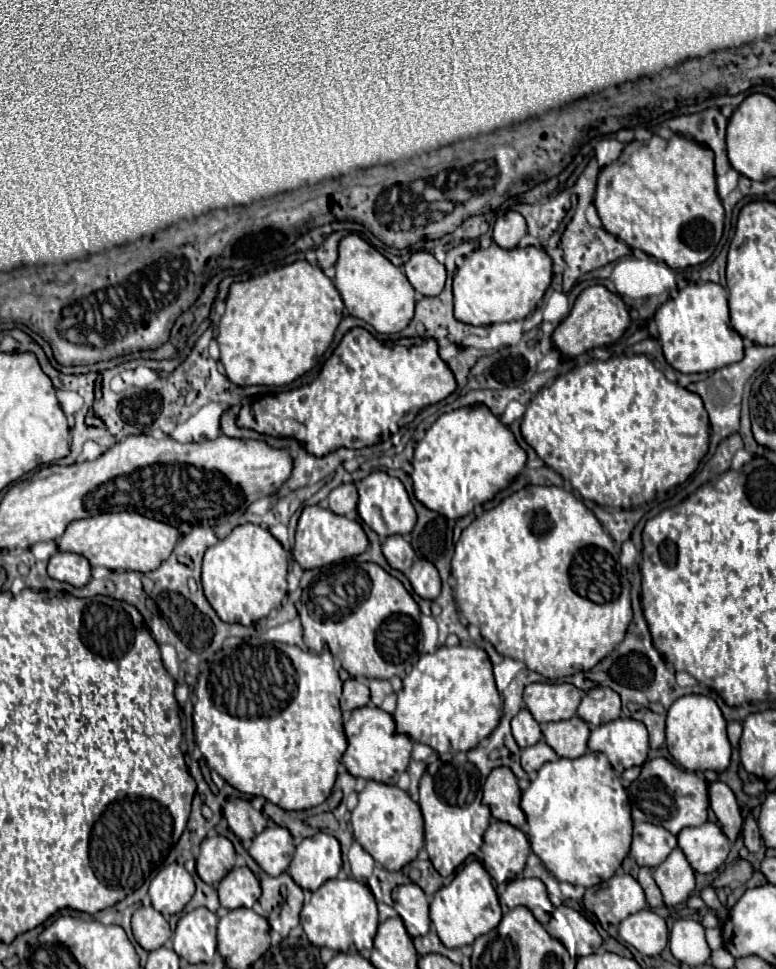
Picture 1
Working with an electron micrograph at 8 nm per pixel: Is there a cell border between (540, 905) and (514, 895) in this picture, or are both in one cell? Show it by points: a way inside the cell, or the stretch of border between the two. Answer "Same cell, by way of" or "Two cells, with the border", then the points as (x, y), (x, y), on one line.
Same cell, by way of (541, 903)

